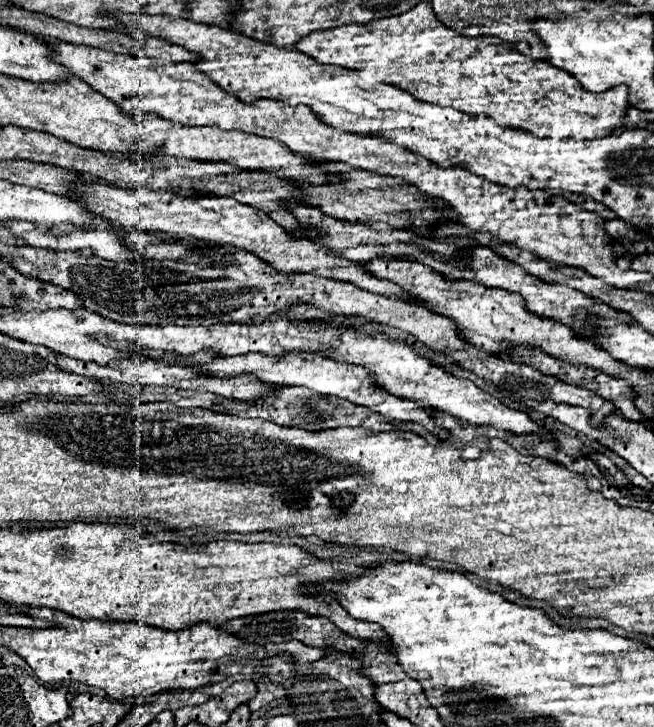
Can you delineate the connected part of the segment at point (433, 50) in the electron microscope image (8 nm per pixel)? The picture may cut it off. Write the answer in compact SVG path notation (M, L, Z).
M420 1L416 7L396 17L376 19L364 25L350 23L310 33L308 37L302 37L296 43L296 49L308 53L318 63L338 65L346 69L374 69L376 73L382 75L384 83L412 93L418 101L454 107L456 111L468 113L472 117L484 115L494 119L498 125L504 125L508 129L524 129L536 137L552 139L606 137L620 125L628 111L628 89L624 85L612 87L602 93L590 93L582 89L582 85L564 69L558 69L548 61L534 61L532 57L522 55L520 51L516 51L514 45L504 43L498 37L470 39L460 35L458 31L448 29L444 23L436 19L428 1Z

